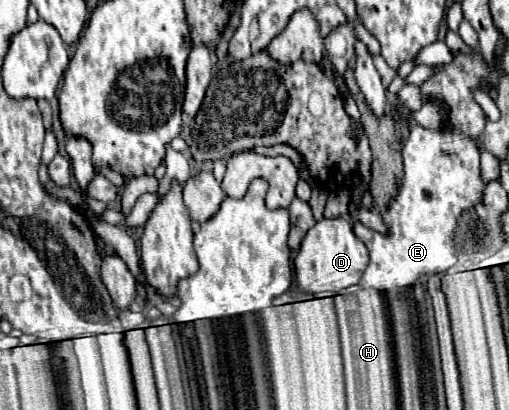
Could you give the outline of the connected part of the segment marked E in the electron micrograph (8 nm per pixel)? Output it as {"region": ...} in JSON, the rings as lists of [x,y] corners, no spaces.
{"region":[[[421,125],[411,129],[403,147],[405,175],[393,205],[385,213],[391,237],[367,229],[363,223],[353,225],[353,233],[365,243],[371,263],[363,273],[363,289],[387,291],[391,287],[411,287],[419,275],[441,273],[455,265],[453,231],[461,213],[481,201],[483,181],[479,171],[477,143],[457,133],[431,131]]]}

